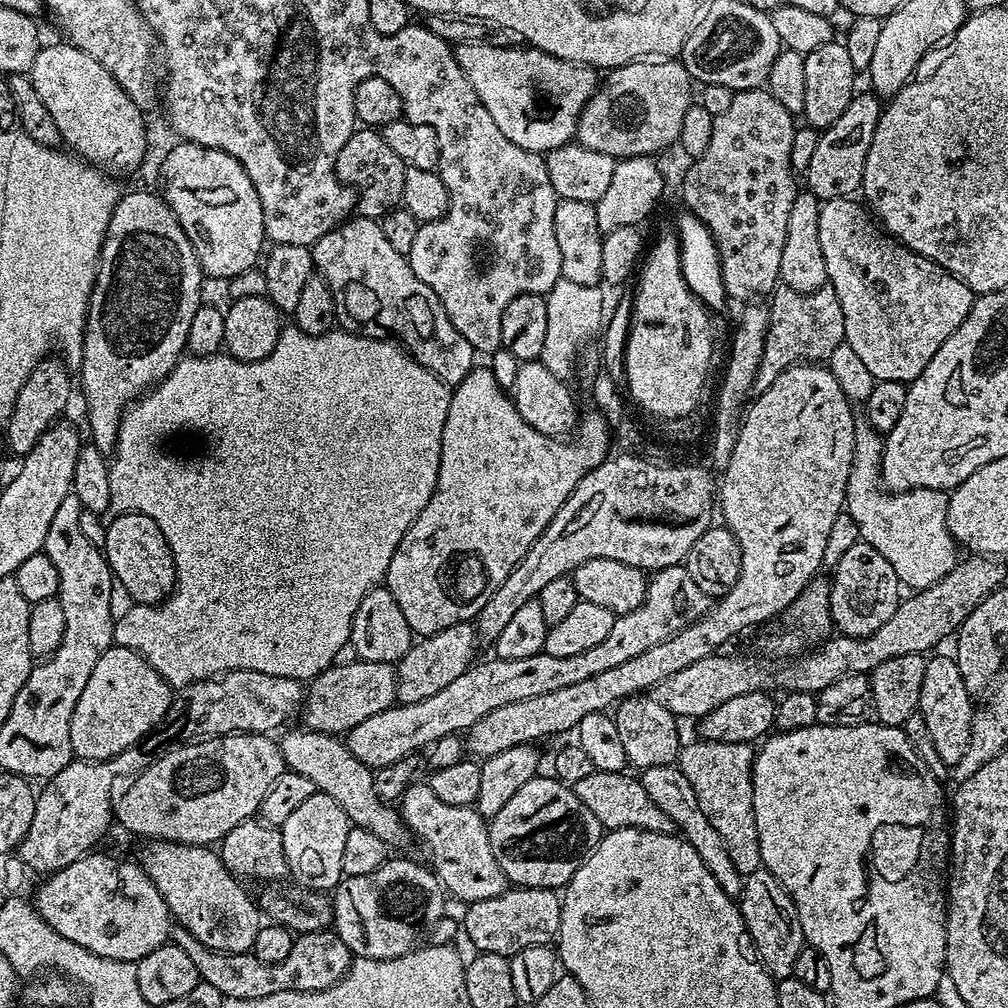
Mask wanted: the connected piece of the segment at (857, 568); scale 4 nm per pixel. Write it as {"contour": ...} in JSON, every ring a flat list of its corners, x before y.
{"contour":[[855,543,841,554,836,573,830,576,830,608,839,635,866,637,874,634,895,614,902,601,902,585,898,574,894,574,894,566,890,566,874,546]]}

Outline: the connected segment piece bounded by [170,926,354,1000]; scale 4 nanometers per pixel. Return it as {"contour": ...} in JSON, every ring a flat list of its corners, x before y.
{"contour":[[176,926,170,932,171,943,177,944,186,954,190,954,194,966,198,966,203,983,214,986,229,1000,253,1000,266,998,266,994,279,992,317,992,334,986,348,973,352,965,352,951,342,942,335,931,301,932,290,946,290,954,277,964,263,964,258,958,247,952,215,952,212,948,202,946,194,934]]}

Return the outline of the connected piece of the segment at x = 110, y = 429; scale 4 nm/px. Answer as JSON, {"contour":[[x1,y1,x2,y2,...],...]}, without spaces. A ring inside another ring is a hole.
{"contour":[[127,192,121,195,120,200,114,206,114,214,106,226,104,241,100,247,100,262,96,266,96,281,92,287,92,293,88,299,88,317,84,327,84,349,80,352,80,380,84,383,84,400,88,403,88,428,92,431,91,443,96,445,99,452,108,454,115,449,120,434,120,421,123,420,126,409,137,398,145,395,149,390,167,378,174,370,174,366,185,355,188,347,188,335,190,334,190,322,194,314,200,309,202,297,200,297,200,280,202,273,200,263,196,257,196,251,192,243,186,238,178,218,172,213,163,195,152,192]]}

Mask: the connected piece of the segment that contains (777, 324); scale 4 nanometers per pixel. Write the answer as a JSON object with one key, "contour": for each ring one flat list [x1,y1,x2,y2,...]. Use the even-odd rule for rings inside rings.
{"contour":[[780,286,771,293,772,304,767,305,768,329,762,346,762,354,758,362,756,376,752,382,752,392,759,394,766,391,788,368,801,362,819,364,839,350,845,343,844,319,842,306,838,302,838,294,830,286,813,292,799,292]]}

